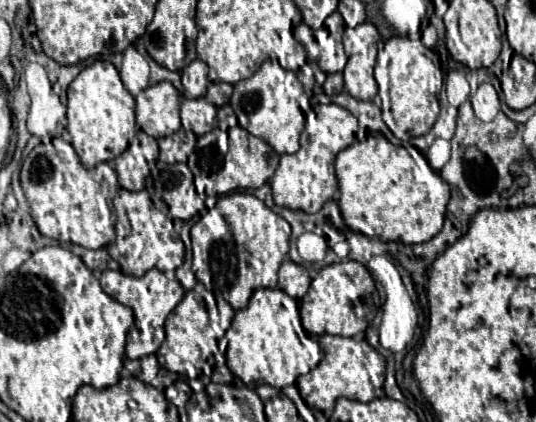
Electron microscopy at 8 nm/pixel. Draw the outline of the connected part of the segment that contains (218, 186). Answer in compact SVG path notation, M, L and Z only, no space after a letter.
M233 127L227 133L229 135L213 135L213 144L224 157L222 170L215 173L204 172L197 167L195 154L188 158L187 165L193 173L196 192L200 196L220 196L235 189L257 189L273 177L279 165L279 153L275 153L273 147L269 147L263 139L251 135L243 127Z

